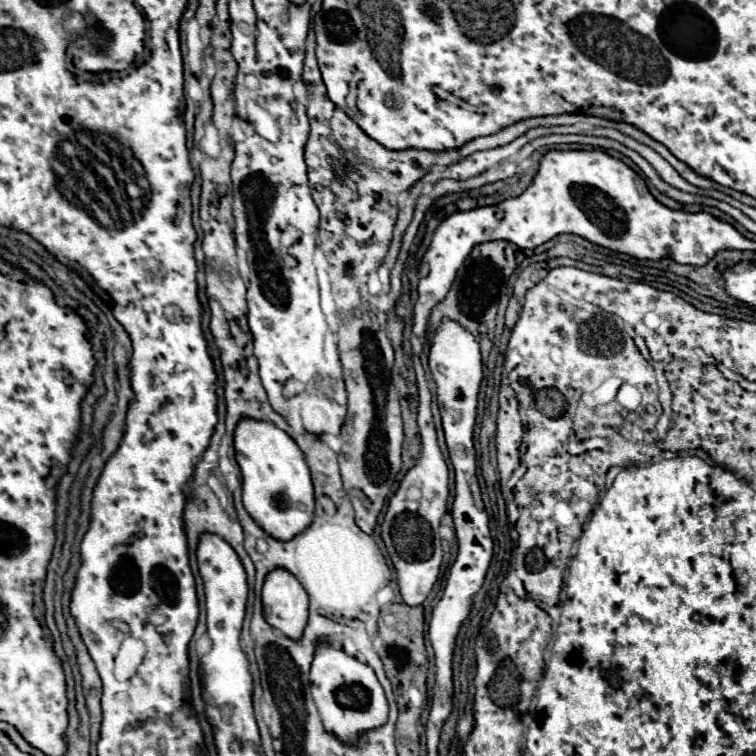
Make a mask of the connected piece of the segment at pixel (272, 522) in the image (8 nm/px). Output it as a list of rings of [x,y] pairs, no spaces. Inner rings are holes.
[[[242,420],[234,434],[234,448],[242,470],[242,502],[252,520],[280,542],[304,532],[314,518],[314,488],[298,446],[272,424]]]

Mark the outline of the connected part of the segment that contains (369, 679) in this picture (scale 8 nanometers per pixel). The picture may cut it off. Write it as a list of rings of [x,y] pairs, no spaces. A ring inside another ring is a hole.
[[[326,642],[318,644],[310,670],[310,682],[312,682],[312,698],[318,706],[322,724],[340,742],[348,746],[358,746],[360,738],[366,732],[386,724],[388,702],[374,670],[358,662],[356,658],[348,656],[344,650],[336,650]]]

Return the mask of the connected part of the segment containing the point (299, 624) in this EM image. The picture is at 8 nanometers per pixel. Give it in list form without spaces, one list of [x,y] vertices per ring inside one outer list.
[[[276,568],[266,576],[262,588],[264,618],[286,638],[298,642],[308,624],[308,594],[286,570]]]

